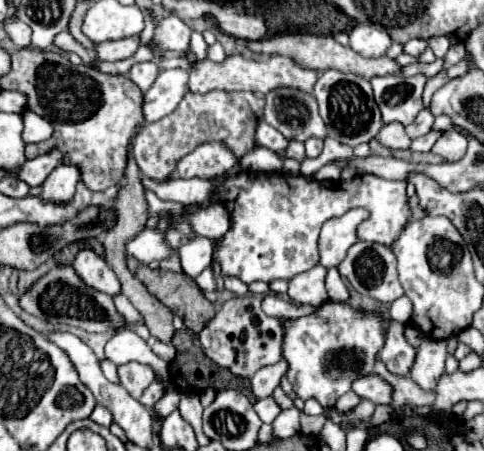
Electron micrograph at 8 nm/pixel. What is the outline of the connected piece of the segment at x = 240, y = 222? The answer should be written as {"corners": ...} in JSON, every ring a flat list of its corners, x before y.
{"corners":[[239,173,221,183,223,203,231,215,231,229,227,231,221,245,215,243,215,259,213,263,221,265,221,275,235,275,243,283,253,281,273,281,273,279,293,279,295,275,313,269,319,265,319,231,325,221,343,215,351,207,365,207,371,217,367,223,359,225,359,239,369,243,383,243,391,245,399,231,409,221,409,207,407,207,407,193,403,181,389,181,379,179,375,175,361,175,353,181,313,181,287,175,287,173]]}

